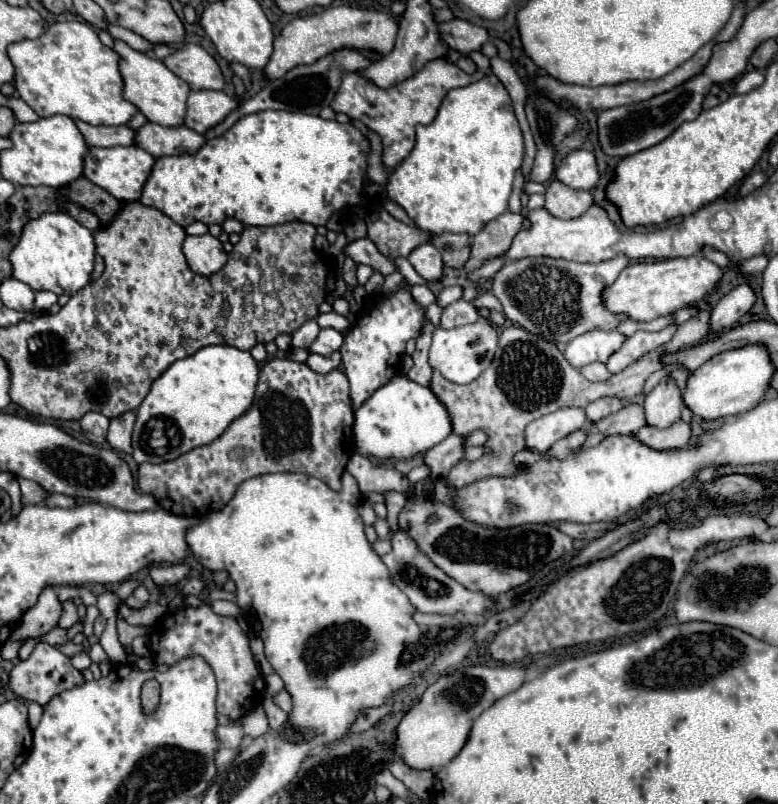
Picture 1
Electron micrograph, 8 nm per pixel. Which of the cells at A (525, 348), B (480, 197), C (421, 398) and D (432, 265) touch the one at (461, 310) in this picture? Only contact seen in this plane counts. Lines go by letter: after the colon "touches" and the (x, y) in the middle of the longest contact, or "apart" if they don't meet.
A: apart
B: apart
C: apart
D: apart

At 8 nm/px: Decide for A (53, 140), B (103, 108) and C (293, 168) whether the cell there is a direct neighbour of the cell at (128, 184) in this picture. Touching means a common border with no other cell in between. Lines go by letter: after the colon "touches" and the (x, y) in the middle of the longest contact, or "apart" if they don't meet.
A: touches (84, 160)
B: apart
C: touches (147, 179)

